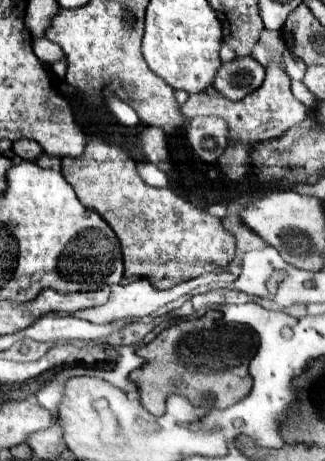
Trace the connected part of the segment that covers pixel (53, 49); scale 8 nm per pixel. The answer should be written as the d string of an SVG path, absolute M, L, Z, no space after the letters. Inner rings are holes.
M47 38L35 40L33 52L35 52L35 56L37 56L41 62L45 62L45 64L53 64L53 62L61 60L61 56L63 56L63 50L61 50L57 44L53 44L51 40L47 40Z

